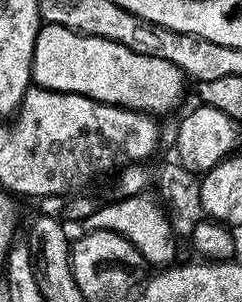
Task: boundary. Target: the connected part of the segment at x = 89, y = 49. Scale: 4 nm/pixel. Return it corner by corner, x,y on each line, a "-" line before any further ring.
42,25
34,44
32,81
42,90
56,90
58,94
71,94
92,98
94,102
158,116
169,110
181,98
182,70
169,62
149,62
131,48
110,39
89,37
68,30
65,26

